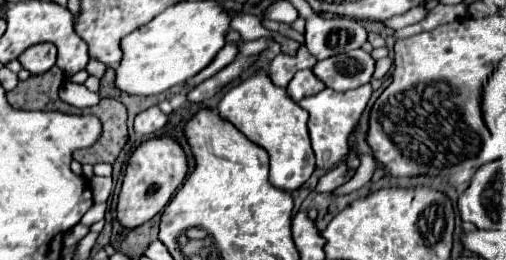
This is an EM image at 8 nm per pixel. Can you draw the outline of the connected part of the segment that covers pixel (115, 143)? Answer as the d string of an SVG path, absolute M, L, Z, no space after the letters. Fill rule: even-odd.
M100 99L98 105L88 107L82 113L94 113L102 121L102 135L96 145L76 151L74 159L78 163L114 163L120 155L122 147L128 141L128 129L126 129L126 107L116 99Z

